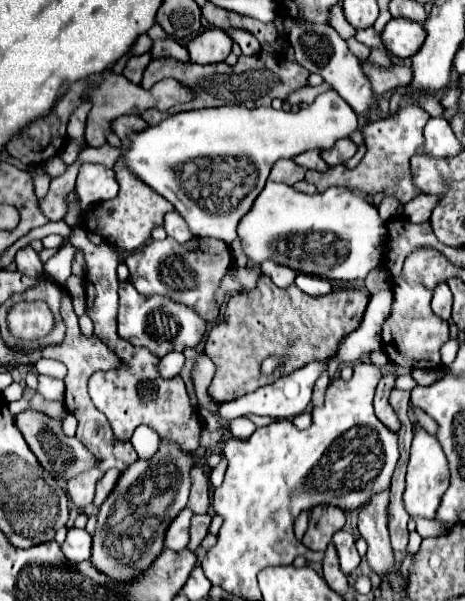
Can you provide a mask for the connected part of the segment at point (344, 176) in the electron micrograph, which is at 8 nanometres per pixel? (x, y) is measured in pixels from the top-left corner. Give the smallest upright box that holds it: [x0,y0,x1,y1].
[306,103,430,205]

